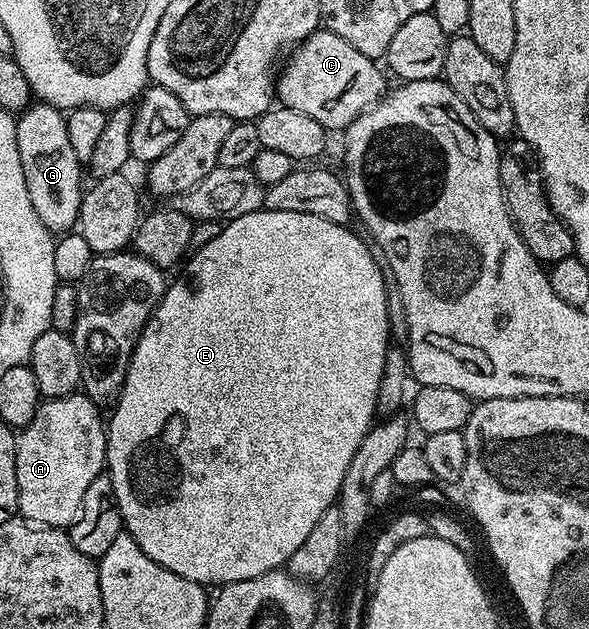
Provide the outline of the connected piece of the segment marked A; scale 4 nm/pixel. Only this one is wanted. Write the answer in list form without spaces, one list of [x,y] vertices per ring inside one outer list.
[[[77,390],[69,396],[45,399],[34,414],[34,418],[16,437],[16,469],[18,470],[18,512],[23,519],[46,528],[67,529],[80,514],[82,498],[94,478],[106,468],[108,459],[108,434],[101,405],[96,404],[83,391]]]

